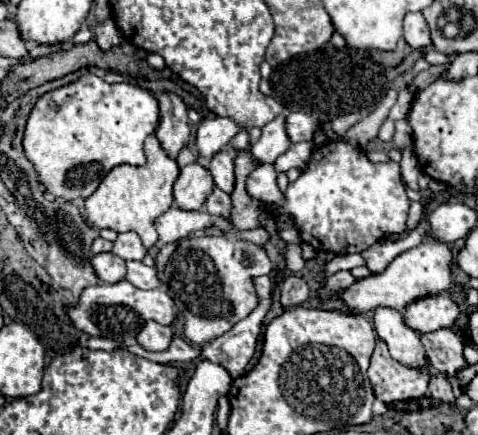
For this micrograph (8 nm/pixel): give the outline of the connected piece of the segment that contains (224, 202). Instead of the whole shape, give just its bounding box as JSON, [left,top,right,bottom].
[205,187,231,217]

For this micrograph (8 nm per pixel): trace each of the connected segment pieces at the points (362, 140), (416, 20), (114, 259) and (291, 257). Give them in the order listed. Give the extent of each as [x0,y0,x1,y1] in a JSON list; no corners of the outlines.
[[343,89,398,149],[403,11,431,49],[91,253,127,283],[285,245,305,273]]

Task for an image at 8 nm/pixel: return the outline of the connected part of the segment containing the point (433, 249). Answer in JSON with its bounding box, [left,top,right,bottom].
[339,235,453,313]

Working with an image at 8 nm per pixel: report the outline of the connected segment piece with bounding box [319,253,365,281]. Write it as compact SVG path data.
M359 253L335 255L333 257L333 265L331 263L327 265L327 271L325 271L323 277L319 277L319 281L325 279L325 277L329 277L329 275L333 275L333 273L337 273L337 271L341 271L341 269L353 269L353 267L359 267L359 265L365 265L365 259Z

